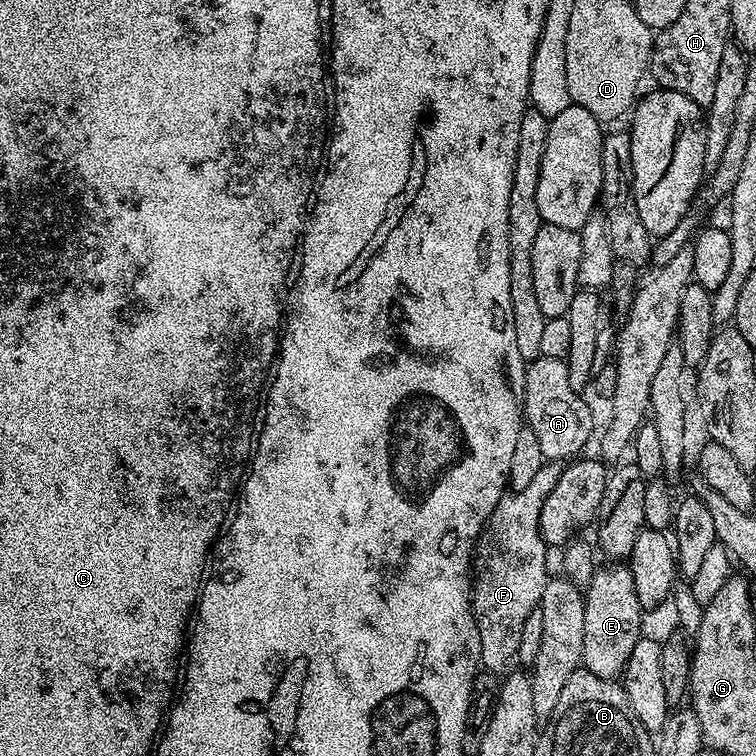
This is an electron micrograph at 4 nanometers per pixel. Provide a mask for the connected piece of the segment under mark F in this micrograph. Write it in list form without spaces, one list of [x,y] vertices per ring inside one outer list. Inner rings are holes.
[[[546,462],[542,466],[542,470],[538,470],[538,474],[534,474],[534,479],[528,483],[522,490],[517,492],[509,491],[501,500],[498,502],[498,506],[494,506],[494,510],[490,514],[490,518],[484,524],[483,530],[480,531],[480,536],[476,540],[476,550],[474,553],[474,563],[472,565],[471,573],[474,577],[472,582],[472,613],[476,616],[476,625],[478,626],[478,638],[480,639],[480,663],[483,671],[488,671],[488,674],[500,674],[505,671],[504,668],[508,663],[517,659],[516,651],[518,650],[518,640],[521,637],[522,626],[526,623],[526,618],[529,617],[530,612],[535,607],[540,606],[540,599],[542,594],[546,590],[548,581],[550,579],[549,574],[546,570],[546,552],[549,545],[545,544],[542,534],[540,533],[540,515],[542,514],[542,504],[546,502],[546,496],[554,490],[554,484],[558,482],[560,477],[561,465],[556,462]]]

